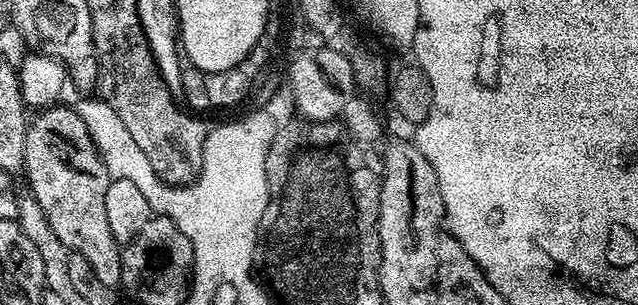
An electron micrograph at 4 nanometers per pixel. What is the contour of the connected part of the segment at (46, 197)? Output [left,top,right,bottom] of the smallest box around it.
[22,104,123,288]

